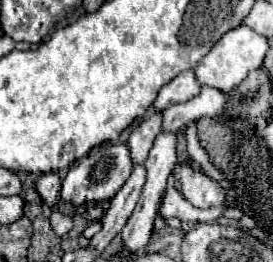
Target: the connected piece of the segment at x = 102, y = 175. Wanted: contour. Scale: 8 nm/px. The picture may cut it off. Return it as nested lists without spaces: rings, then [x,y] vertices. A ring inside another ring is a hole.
[[[128,142],[110,144],[110,146],[96,146],[90,150],[88,156],[80,158],[70,168],[70,172],[62,180],[60,196],[64,202],[70,202],[70,204],[74,204],[74,198],[78,198],[78,202],[106,202],[122,188],[122,184],[130,176],[132,168],[134,168],[134,164],[130,160]]]

